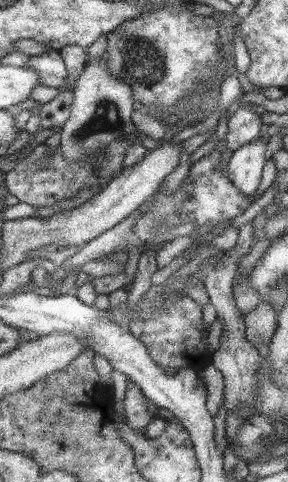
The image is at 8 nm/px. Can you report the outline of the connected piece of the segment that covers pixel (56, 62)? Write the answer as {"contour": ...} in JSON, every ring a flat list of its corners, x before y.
{"contour":[[48,48,41,54,30,56,25,67,36,69,37,73,40,73,42,85,69,89,67,87,67,69,58,50]]}

